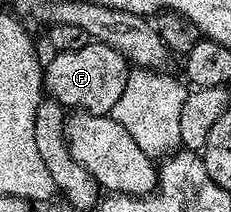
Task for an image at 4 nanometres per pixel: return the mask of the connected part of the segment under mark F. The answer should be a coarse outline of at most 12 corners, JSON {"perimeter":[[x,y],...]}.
{"perimeter":[[100,42],[55,54],[46,93],[110,115],[129,63]]}

